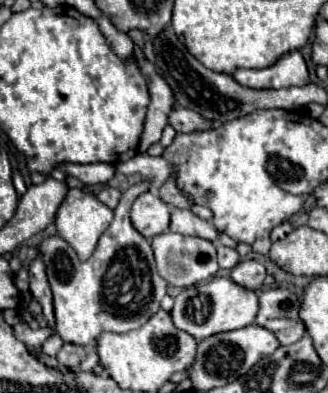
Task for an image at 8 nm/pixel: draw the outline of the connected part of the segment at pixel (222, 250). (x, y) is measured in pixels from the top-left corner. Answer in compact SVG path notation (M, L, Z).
M216 242L216 250L218 250L218 264L220 268L234 268L240 262L240 256L234 248L226 248L220 242Z

